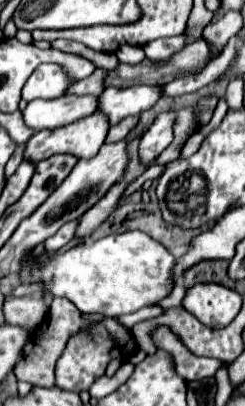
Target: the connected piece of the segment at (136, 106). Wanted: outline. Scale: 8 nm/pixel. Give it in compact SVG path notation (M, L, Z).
M161 85L107 87L99 97L99 111L107 113L111 125L129 115L141 115L163 97Z

